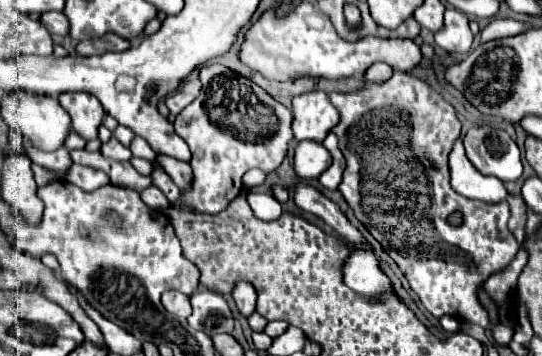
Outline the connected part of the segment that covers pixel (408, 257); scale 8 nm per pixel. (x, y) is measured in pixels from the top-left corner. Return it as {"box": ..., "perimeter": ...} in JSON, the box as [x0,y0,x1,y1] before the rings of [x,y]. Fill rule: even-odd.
{"box":[331,72,519,328],"perimeter":[[[395,72],[383,84],[369,84],[361,92],[353,94],[331,94],[331,104],[339,110],[339,124],[333,132],[339,138],[339,150],[345,156],[345,172],[339,184],[339,192],[353,210],[355,218],[365,224],[369,234],[387,248],[387,254],[397,262],[409,286],[419,294],[423,306],[441,318],[449,314],[457,320],[473,322],[483,328],[489,326],[487,312],[477,300],[479,286],[491,276],[507,268],[519,252],[519,244],[507,228],[509,204],[487,204],[469,200],[457,194],[449,184],[447,156],[461,134],[461,122],[455,116],[455,108],[443,100],[443,96],[419,78],[403,72]],[[463,212],[465,220],[459,228],[447,224],[447,216]]]}

